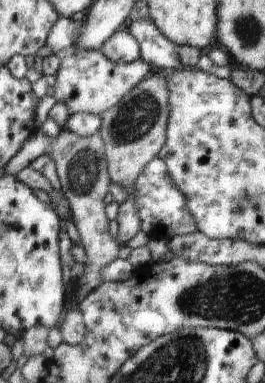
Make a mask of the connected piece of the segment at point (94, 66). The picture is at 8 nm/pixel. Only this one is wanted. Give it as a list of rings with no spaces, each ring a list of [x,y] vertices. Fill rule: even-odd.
[[[76,48],[69,56],[61,56],[60,67],[54,75],[56,82],[51,88],[51,94],[56,101],[66,103],[70,113],[100,115],[114,107],[130,89],[147,78],[152,73],[151,70],[154,70],[152,65],[142,58],[127,64],[112,63],[100,50]]]

